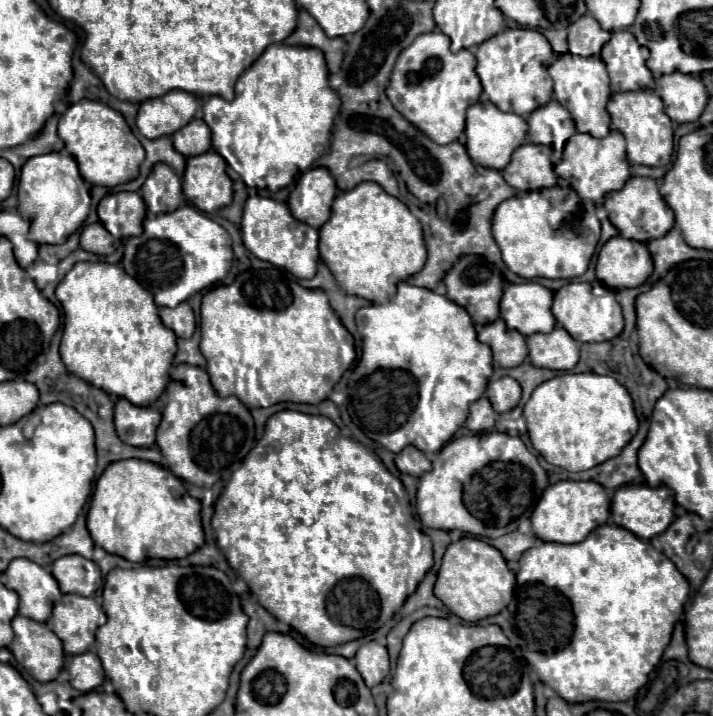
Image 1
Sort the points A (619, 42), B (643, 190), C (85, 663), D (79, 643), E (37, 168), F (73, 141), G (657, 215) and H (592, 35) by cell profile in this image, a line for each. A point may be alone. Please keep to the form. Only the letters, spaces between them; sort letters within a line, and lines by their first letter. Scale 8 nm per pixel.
A
B G
C
D
E
F
H

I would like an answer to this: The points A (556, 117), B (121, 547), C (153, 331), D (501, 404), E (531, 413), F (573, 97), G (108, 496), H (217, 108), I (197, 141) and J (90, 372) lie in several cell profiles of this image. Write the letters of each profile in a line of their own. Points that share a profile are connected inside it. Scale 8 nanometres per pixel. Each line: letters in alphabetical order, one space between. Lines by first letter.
A
B G
C J
D
E
F
H
I

